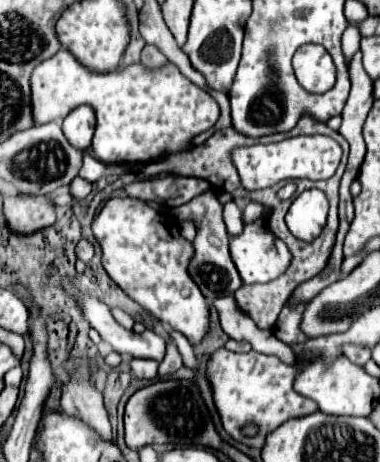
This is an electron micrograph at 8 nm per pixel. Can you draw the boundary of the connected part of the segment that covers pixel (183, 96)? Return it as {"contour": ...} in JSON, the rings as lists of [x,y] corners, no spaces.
{"contour":[[[61,49],[57,55],[37,65],[31,77],[31,89],[33,89],[33,117],[37,117],[39,125],[49,121],[61,121],[69,111],[73,111],[79,105],[91,105],[97,115],[97,127],[95,127],[91,151],[99,161],[109,165],[135,167],[141,163],[143,165],[151,163],[165,155],[189,151],[193,137],[211,129],[219,119],[217,101],[209,93],[193,85],[173,63],[155,69],[149,69],[143,63],[131,63],[125,69],[117,67],[113,71],[99,73],[79,63],[69,49]]]}

